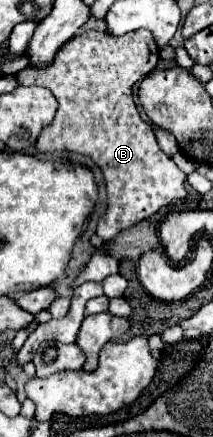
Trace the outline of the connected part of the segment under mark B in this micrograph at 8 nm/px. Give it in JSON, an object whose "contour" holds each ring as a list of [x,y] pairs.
{"contour":[[[139,29],[135,33],[127,33],[125,37],[109,37],[109,33],[91,33],[83,31],[69,43],[65,43],[59,53],[55,55],[55,63],[47,67],[27,67],[25,71],[17,73],[21,85],[39,85],[49,89],[57,101],[59,109],[55,121],[45,127],[35,143],[35,149],[41,153],[53,151],[71,151],[85,157],[91,157],[95,165],[101,169],[107,189],[107,209],[99,217],[97,235],[103,241],[111,241],[119,231],[137,225],[139,221],[155,215],[161,207],[177,205],[187,199],[187,175],[167,157],[151,131],[151,127],[139,117],[135,107],[131,87],[149,75],[159,63],[159,49],[147,29]]]}

